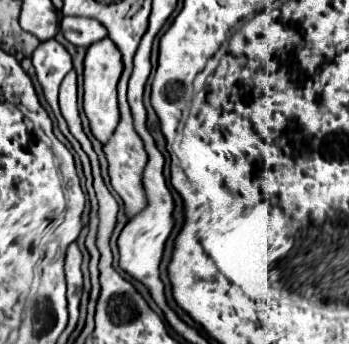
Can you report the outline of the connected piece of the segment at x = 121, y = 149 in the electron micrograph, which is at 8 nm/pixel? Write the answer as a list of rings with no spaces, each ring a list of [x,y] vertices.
[[[119,124],[117,130],[113,132],[113,136],[109,138],[109,142],[103,144],[103,152],[105,152],[107,162],[109,162],[111,186],[121,196],[121,200],[125,204],[127,218],[133,218],[147,204],[145,192],[143,192],[143,186],[141,186],[141,172],[147,164],[147,154],[145,154],[145,148],[143,148],[143,140],[137,136],[133,124]]]

